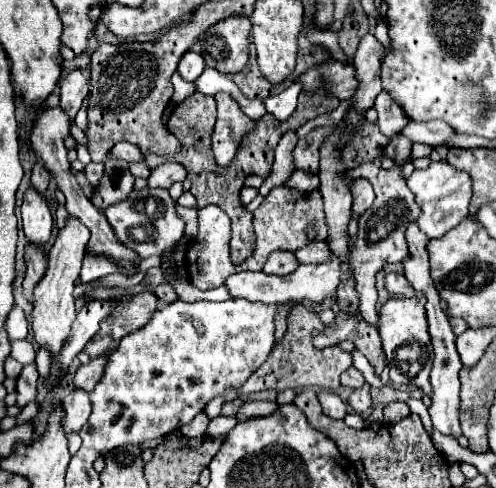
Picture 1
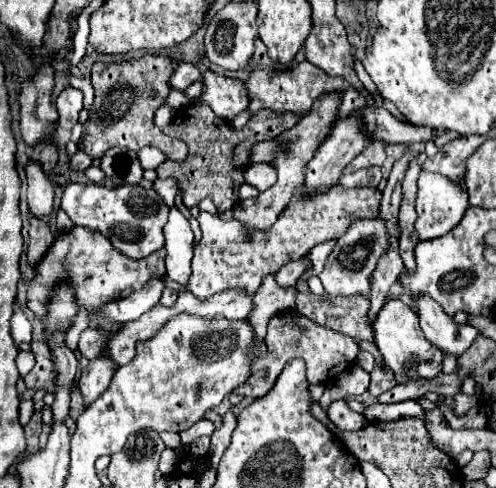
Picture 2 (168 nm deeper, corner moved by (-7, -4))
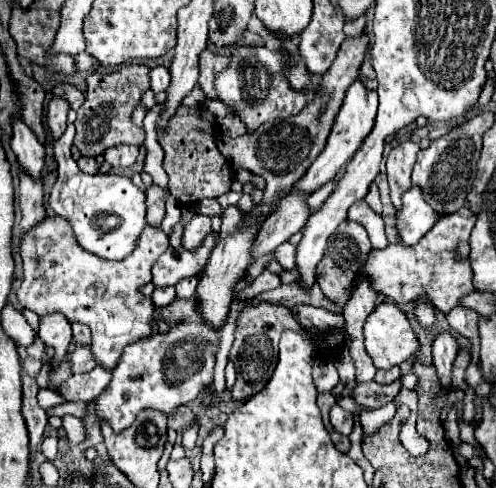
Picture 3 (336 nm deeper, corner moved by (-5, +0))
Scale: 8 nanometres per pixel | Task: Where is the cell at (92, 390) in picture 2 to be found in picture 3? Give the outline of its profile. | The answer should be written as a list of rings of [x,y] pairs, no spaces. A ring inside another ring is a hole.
[[[47,216],[21,236],[23,282],[17,290],[21,306],[37,312],[63,312],[71,322],[83,322],[93,334],[93,356],[97,364],[113,370],[127,344],[149,338],[153,328],[153,302],[141,294],[141,286],[151,282],[151,268],[169,248],[169,240],[161,228],[147,226],[141,232],[137,248],[125,260],[109,262],[85,252],[65,218]]]

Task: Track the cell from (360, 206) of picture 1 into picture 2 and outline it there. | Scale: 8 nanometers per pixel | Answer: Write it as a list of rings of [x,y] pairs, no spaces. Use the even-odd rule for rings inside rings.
[[[335,184],[335,188],[331,188],[331,192],[323,192],[323,196],[295,194],[287,208],[279,214],[279,220],[267,232],[251,234],[235,218],[225,220],[221,214],[199,212],[197,220],[201,224],[203,238],[195,246],[189,290],[199,300],[207,300],[209,296],[233,286],[239,286],[247,294],[255,294],[267,274],[277,272],[291,260],[303,258],[313,246],[343,236],[355,220],[377,218],[379,206],[379,188],[343,188],[341,184]]]

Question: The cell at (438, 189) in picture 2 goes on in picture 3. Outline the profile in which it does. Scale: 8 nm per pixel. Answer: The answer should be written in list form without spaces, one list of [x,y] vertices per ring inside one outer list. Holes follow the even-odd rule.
[[[409,188],[403,194],[403,204],[399,210],[395,210],[395,222],[397,222],[397,232],[401,238],[401,244],[413,246],[417,244],[437,222],[435,212],[431,206],[423,200],[421,188]]]

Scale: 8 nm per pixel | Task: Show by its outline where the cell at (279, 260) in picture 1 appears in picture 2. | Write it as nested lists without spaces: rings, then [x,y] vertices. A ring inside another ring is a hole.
[[[275,274],[267,276],[259,290],[255,292],[255,310],[251,312],[249,320],[255,328],[255,334],[261,338],[267,332],[267,324],[271,316],[277,316],[279,312],[295,310],[295,296],[297,288],[279,288],[275,284]]]

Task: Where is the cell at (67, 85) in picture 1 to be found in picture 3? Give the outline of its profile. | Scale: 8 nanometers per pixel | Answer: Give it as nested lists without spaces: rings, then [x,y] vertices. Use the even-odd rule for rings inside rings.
[[[53,98],[47,106],[47,128],[51,130],[53,140],[57,140],[67,126],[67,112],[69,104],[63,98]]]

